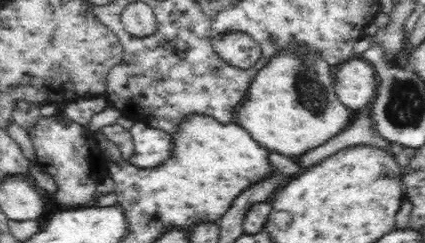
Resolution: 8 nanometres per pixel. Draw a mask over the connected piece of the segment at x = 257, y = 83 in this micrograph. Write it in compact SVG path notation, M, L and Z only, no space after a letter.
M313 52L307 53L306 56L305 54L293 56L291 53L275 53L263 69L256 73L241 107L237 108L233 121L243 126L243 129L246 129L260 146L289 158L303 155L335 137L347 127L347 122L352 119L352 111L338 100L333 89L335 67L329 66L325 59L319 56L319 53Z

